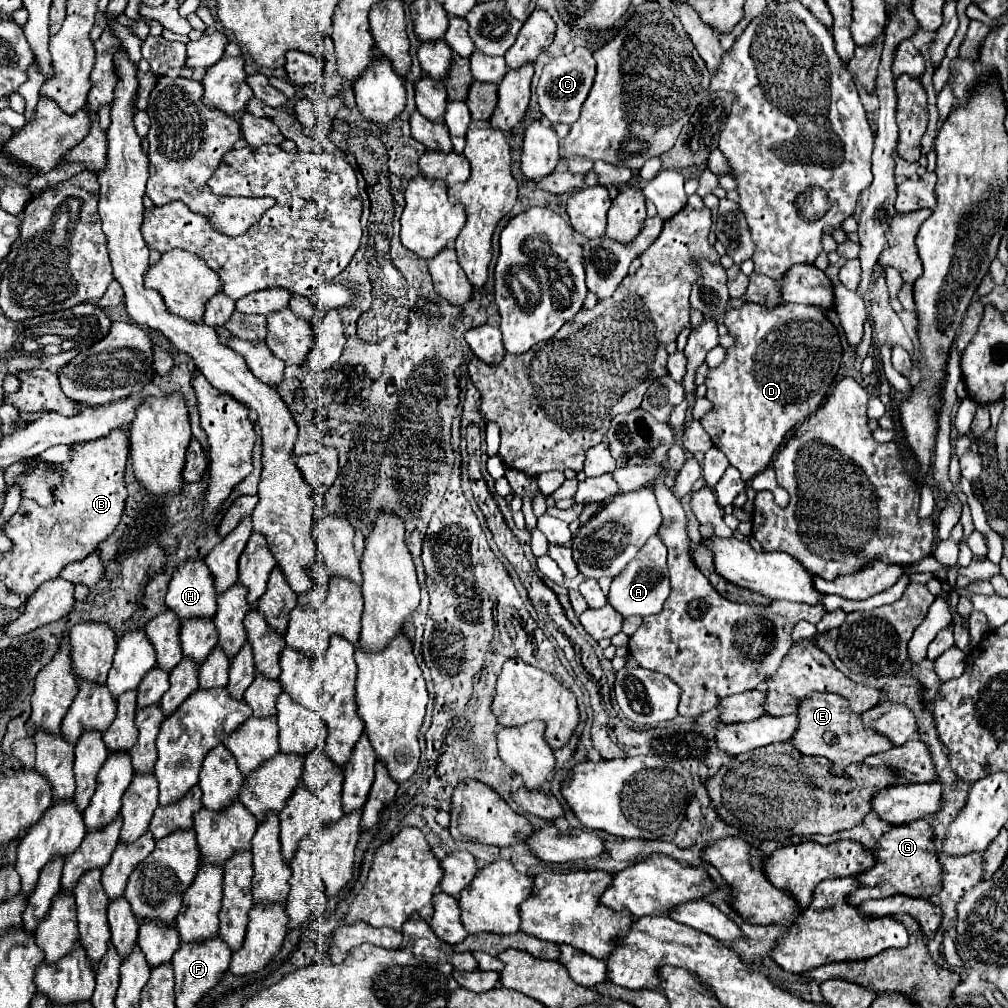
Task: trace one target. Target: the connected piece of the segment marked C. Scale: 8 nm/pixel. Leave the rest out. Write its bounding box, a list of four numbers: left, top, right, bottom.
[538,46,596,124]

